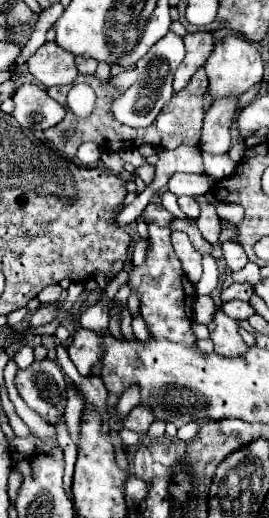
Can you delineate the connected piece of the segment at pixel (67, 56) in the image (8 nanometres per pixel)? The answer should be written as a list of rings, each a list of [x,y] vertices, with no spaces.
[[[44,42],[30,58],[28,58],[30,74],[46,88],[72,84],[78,76],[74,54],[62,50],[56,42]]]

